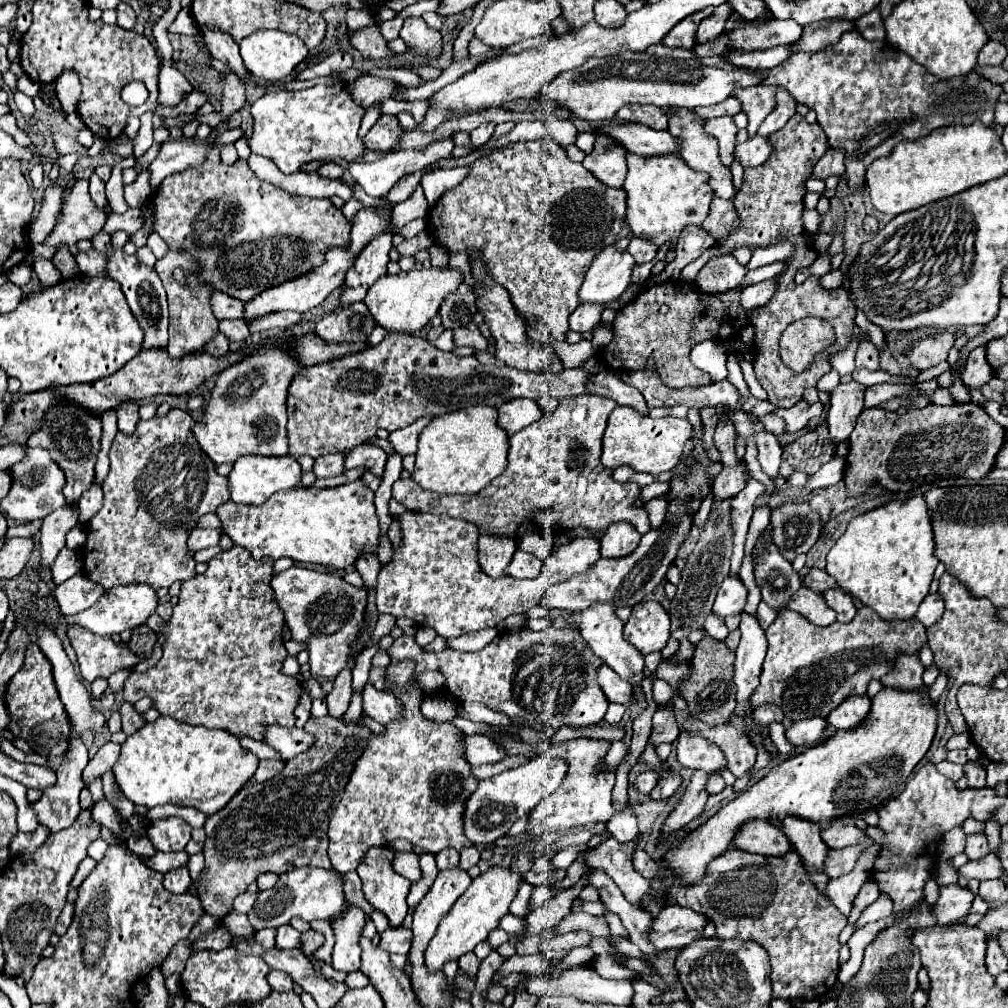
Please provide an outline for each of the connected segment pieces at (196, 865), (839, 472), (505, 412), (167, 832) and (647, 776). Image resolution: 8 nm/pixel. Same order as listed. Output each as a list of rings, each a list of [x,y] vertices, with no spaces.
[[[199,852],[190,857],[187,867],[190,872],[190,876],[193,882],[197,881],[199,874],[204,867],[204,855],[203,852]]]
[[[835,455],[829,463],[825,463],[817,473],[813,473],[809,477],[809,483],[805,487],[793,487],[793,485],[785,483],[781,489],[775,489],[775,491],[781,491],[783,495],[809,495],[815,489],[839,483],[843,479],[843,467],[845,467],[845,459]]]
[[[513,399],[507,401],[505,405],[499,405],[499,425],[509,433],[517,433],[519,429],[527,427],[529,423],[537,421],[541,417],[541,409],[537,401],[529,399]]]
[[[167,817],[153,821],[147,835],[157,851],[183,851],[191,839],[191,827],[179,817]]]
[[[643,771],[643,773],[639,773],[637,779],[633,781],[633,787],[635,787],[639,793],[643,793],[643,795],[649,795],[655,785],[657,785],[657,773],[653,773],[653,771]]]

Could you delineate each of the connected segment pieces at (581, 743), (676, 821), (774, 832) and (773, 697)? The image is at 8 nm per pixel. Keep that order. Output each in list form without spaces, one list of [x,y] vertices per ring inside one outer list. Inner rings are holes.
[[[501,737],[495,739],[501,747],[507,749],[509,755],[531,755],[531,753],[549,753],[551,757],[561,757],[569,763],[569,773],[565,775],[561,787],[551,793],[547,799],[543,799],[537,809],[531,811],[531,819],[527,825],[527,833],[531,837],[543,837],[545,833],[553,833],[553,831],[567,831],[567,829],[583,829],[589,827],[591,823],[601,823],[601,821],[609,821],[613,817],[613,807],[611,807],[611,791],[615,785],[615,771],[603,771],[603,773],[595,773],[595,767],[601,763],[601,759],[605,757],[607,749],[609,749],[609,741],[605,739],[573,739],[573,741],[565,741],[565,743],[553,743],[549,739],[543,739],[537,745],[525,745],[519,743],[511,737]]]
[[[695,771],[693,773],[691,783],[685,789],[685,795],[681,797],[679,805],[675,807],[675,811],[667,817],[667,821],[665,821],[663,829],[661,829],[661,837],[667,837],[667,835],[675,833],[683,825],[687,825],[693,817],[697,817],[697,815],[703,813],[705,803],[709,799],[709,793],[705,789],[709,777],[711,777],[709,771]]]
[[[761,819],[747,821],[733,839],[733,845],[749,853],[761,853],[773,857],[783,857],[793,849],[791,841],[785,837],[785,833],[781,833],[781,827],[775,827],[773,823]]]
[[[869,607],[857,609],[851,623],[833,623],[829,627],[817,627],[797,611],[781,609],[767,629],[767,641],[769,651],[749,707],[775,703],[791,721],[799,721],[827,717],[847,697],[865,695],[871,681],[891,673],[901,653],[919,653],[927,645],[927,633],[917,619],[885,621]]]

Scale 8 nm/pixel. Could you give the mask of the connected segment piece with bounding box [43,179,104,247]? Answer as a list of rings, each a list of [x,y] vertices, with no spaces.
[[[79,179],[65,201],[63,219],[43,243],[49,247],[57,247],[59,243],[77,245],[81,239],[91,239],[103,226],[104,213],[91,201],[89,183],[85,179]]]

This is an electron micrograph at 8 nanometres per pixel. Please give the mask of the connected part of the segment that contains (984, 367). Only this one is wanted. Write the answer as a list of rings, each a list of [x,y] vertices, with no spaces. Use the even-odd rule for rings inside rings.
[[[981,345],[981,349],[973,349],[973,353],[969,353],[969,361],[965,365],[963,383],[967,387],[981,387],[993,375],[995,375],[995,371],[993,371],[993,367],[989,365],[989,361],[985,357],[985,345]]]

